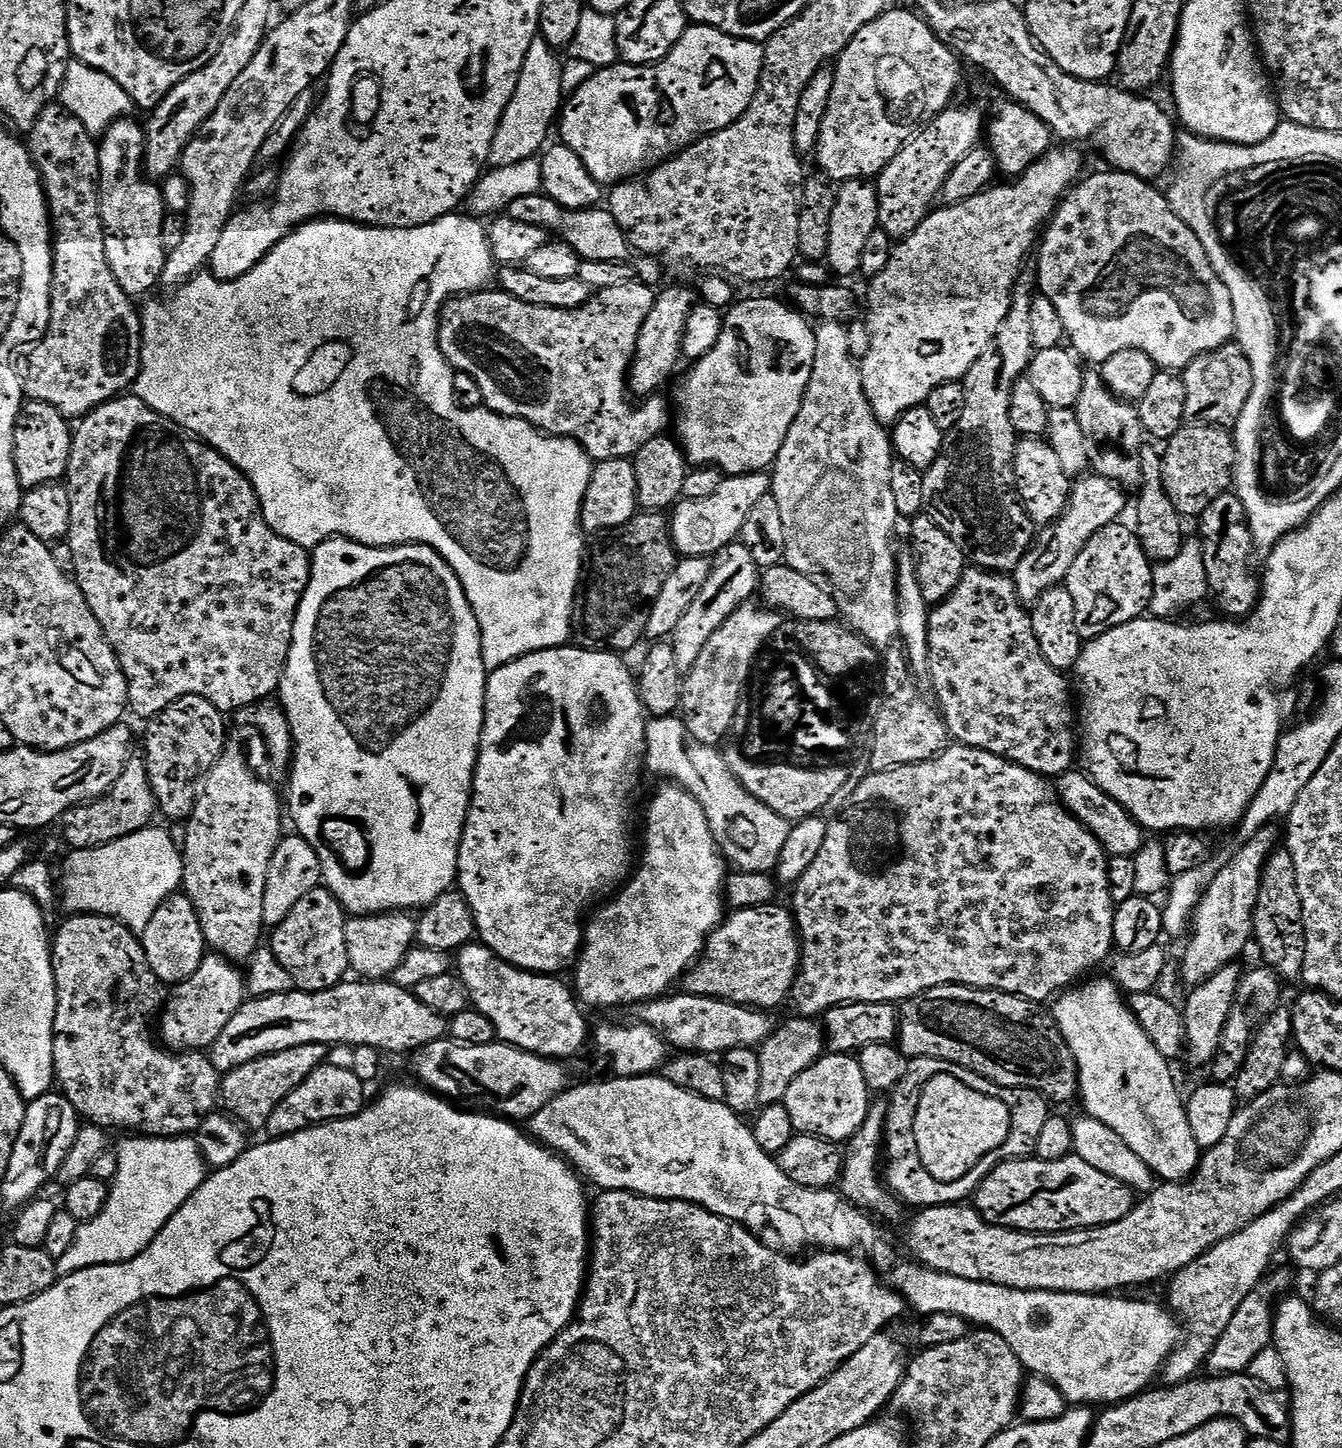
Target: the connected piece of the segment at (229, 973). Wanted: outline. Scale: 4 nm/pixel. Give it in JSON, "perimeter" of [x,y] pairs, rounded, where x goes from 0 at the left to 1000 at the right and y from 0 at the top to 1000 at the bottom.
{"perimeter":[[[155,659],[146,672],[130,680],[129,685],[131,686],[128,691],[122,696],[119,713],[118,710],[118,718],[128,725],[155,725],[162,714],[168,711],[168,706],[171,706],[179,694],[183,693],[183,677],[178,668],[174,667],[165,660]]]}

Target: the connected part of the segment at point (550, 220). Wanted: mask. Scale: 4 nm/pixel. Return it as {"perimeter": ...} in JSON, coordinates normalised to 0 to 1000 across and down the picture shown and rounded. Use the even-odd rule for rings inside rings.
{"perimeter":[[[402,133],[392,134],[392,137],[385,137],[380,140],[378,149],[383,151],[383,153],[392,153],[402,157],[408,157],[409,161],[416,162],[417,165],[431,175],[433,180],[461,180],[467,180],[469,176],[468,165],[463,162],[461,153],[449,143],[435,144],[432,146],[425,146],[409,135]]]}

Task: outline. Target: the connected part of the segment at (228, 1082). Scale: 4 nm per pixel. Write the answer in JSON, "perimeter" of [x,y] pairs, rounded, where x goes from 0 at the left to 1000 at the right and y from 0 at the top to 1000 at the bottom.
{"perimeter":[[[244,721],[216,722],[216,725],[196,729],[189,733],[183,733],[183,736],[177,736],[166,741],[163,758],[166,767],[183,780],[196,780],[201,769],[204,769],[207,761],[210,761],[216,753],[225,750],[225,747],[228,747],[228,744],[231,744],[231,742],[234,742],[234,739],[237,739],[244,733],[245,724]]]}

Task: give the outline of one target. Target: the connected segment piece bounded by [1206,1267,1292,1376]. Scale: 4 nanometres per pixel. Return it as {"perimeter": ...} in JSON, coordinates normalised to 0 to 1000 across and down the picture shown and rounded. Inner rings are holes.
{"perimeter":[[[952,876],[943,881],[938,888],[925,899],[925,902],[923,902],[920,910],[917,910],[917,916],[914,916],[911,924],[905,930],[903,934],[900,936],[899,945],[901,948],[911,950],[929,948],[931,941],[949,927],[949,903],[945,900],[948,897],[950,898],[955,894],[959,893],[961,892],[959,890],[963,887],[962,880],[957,876]]]}

